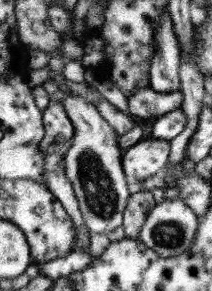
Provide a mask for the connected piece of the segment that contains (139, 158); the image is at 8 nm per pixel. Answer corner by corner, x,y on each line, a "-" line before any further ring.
152,137
124,150
123,168
135,179
148,179
165,170
169,162
172,143

